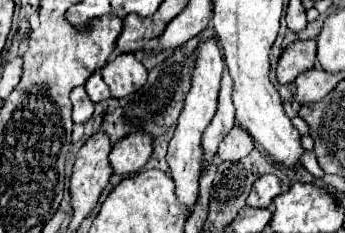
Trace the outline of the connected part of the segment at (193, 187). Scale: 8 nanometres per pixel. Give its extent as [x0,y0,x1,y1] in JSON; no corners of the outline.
[167,40,223,214]

